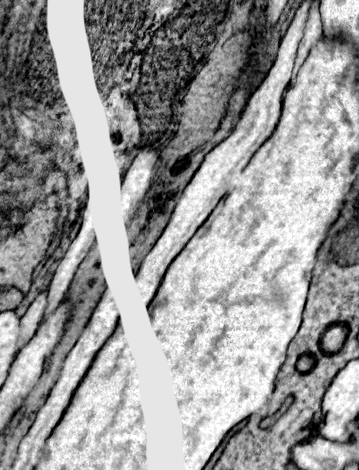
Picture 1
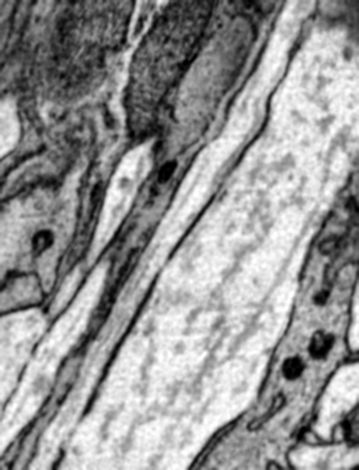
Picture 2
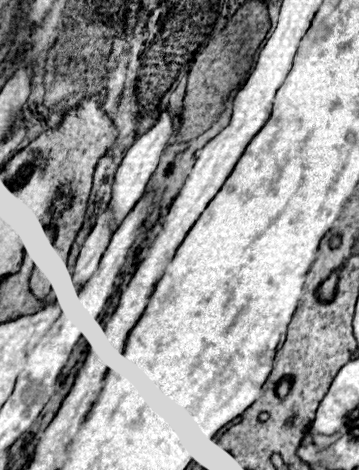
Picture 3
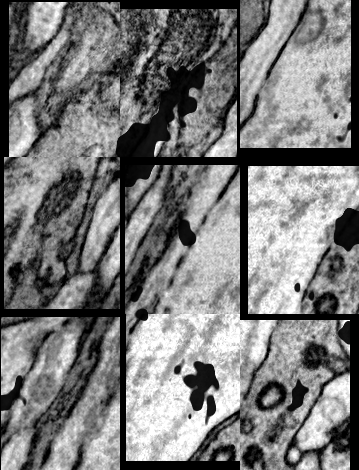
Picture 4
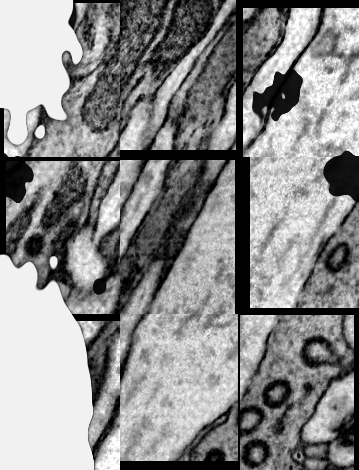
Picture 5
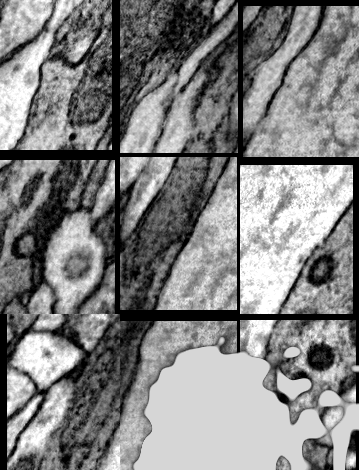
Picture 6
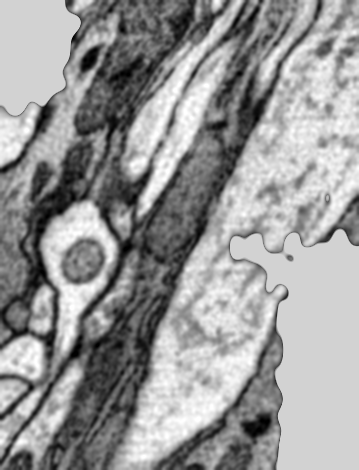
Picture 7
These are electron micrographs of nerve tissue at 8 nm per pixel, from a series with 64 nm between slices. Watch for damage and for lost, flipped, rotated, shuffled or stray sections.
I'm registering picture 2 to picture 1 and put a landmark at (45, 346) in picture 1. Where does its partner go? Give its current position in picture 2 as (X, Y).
(63, 342)

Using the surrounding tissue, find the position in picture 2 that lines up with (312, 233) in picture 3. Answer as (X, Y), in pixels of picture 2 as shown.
(304, 241)

